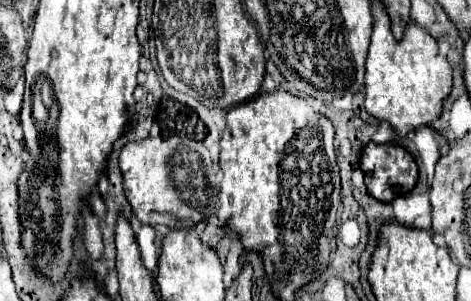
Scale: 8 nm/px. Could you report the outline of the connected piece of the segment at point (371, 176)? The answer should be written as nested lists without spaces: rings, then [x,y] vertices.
[[[367,143],[367,147],[363,149],[359,167],[365,175],[365,187],[367,191],[379,199],[379,201],[393,201],[395,197],[401,195],[409,195],[413,191],[413,187],[417,185],[417,165],[415,159],[409,155],[407,149],[403,149],[401,145],[393,145],[393,143]]]

